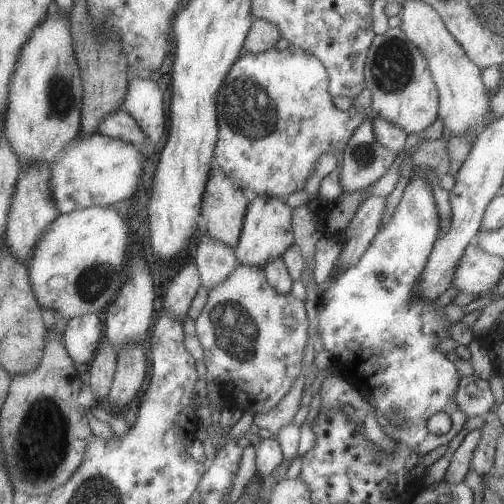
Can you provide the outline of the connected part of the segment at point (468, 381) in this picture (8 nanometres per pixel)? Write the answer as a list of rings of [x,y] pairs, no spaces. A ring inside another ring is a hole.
[[[473,375],[460,377],[453,398],[455,398],[457,408],[468,417],[483,417],[487,410],[493,406],[493,400],[495,400],[489,390],[487,380],[479,379]]]

